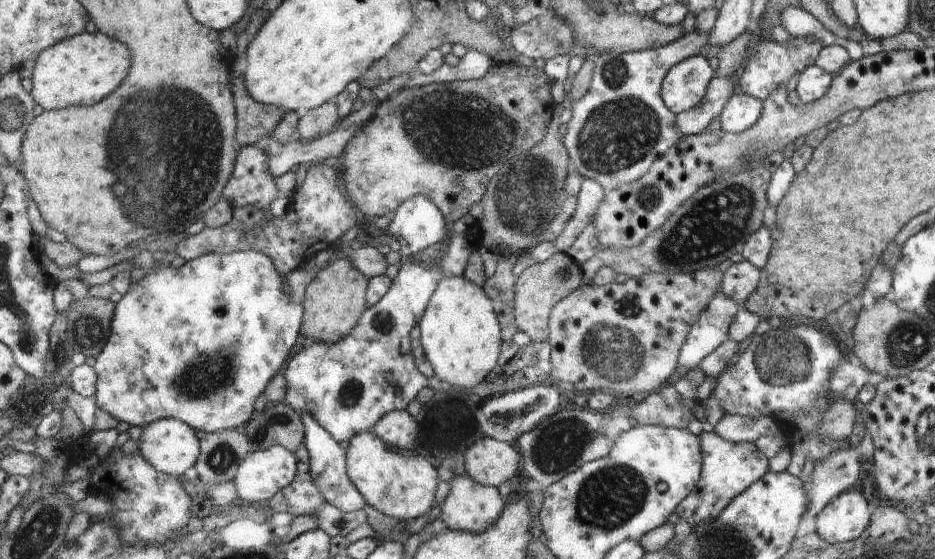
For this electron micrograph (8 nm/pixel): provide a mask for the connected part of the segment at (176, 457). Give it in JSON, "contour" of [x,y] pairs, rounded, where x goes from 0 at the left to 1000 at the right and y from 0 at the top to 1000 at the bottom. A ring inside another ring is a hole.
{"contour":[[[171,750],[163,753],[150,776],[147,800],[152,816],[168,843],[181,850],[196,850],[201,837],[205,837],[212,819],[212,784],[207,767],[193,750]]]}

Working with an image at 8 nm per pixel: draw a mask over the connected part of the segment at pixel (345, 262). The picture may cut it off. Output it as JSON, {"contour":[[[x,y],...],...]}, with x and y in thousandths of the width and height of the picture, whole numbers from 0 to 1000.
{"contour":[[[364,462],[351,469],[338,487],[329,508],[329,533],[325,533],[325,597],[329,612],[342,610],[358,614],[366,610],[387,572],[394,549],[393,512],[395,501],[375,469],[375,463]]]}

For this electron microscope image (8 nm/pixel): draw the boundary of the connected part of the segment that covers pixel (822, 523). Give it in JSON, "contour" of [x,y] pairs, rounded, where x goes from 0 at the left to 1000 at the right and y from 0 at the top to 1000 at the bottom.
{"contour":[[[909,873],[882,902],[874,919],[872,950],[887,971],[911,968],[926,948],[930,925],[924,886]]]}

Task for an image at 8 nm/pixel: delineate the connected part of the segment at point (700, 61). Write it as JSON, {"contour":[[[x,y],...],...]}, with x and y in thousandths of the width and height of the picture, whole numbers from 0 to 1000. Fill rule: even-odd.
{"contour":[[[739,100],[712,131],[707,150],[708,179],[725,208],[750,186],[763,141],[755,102]]]}

